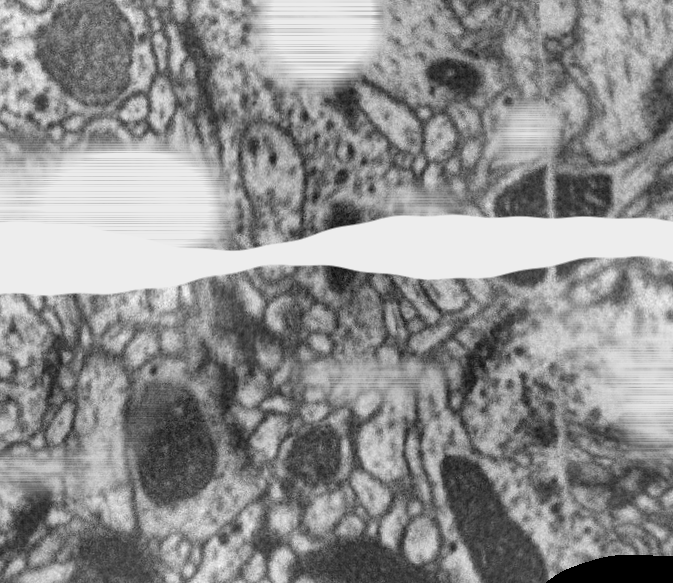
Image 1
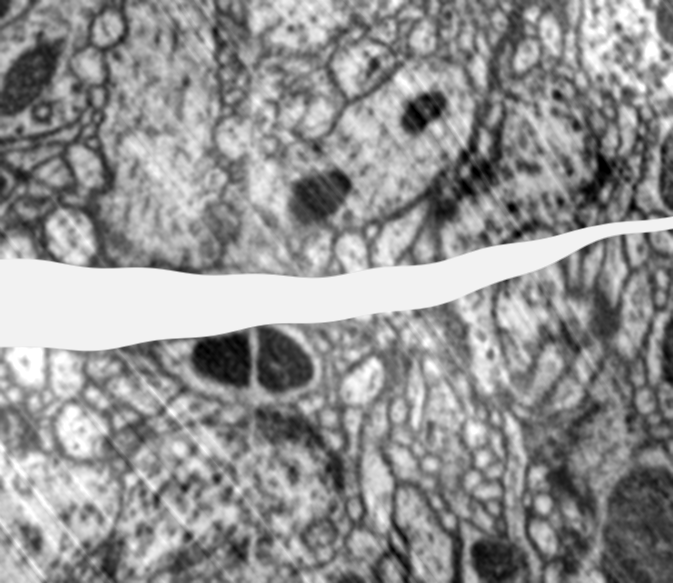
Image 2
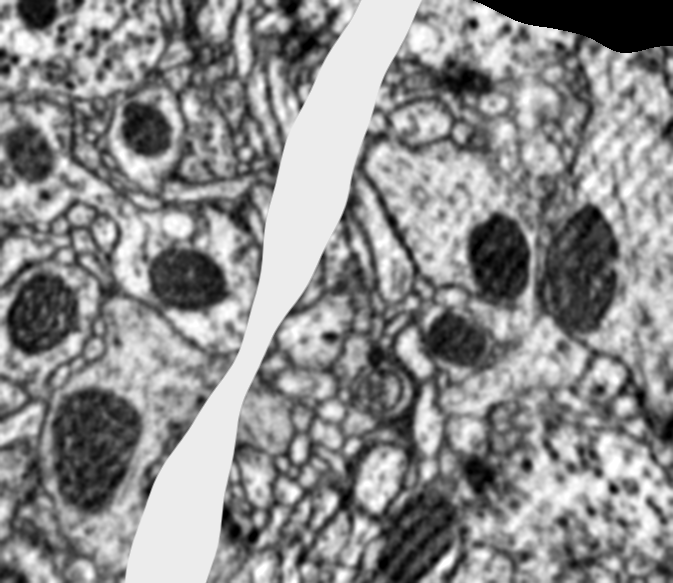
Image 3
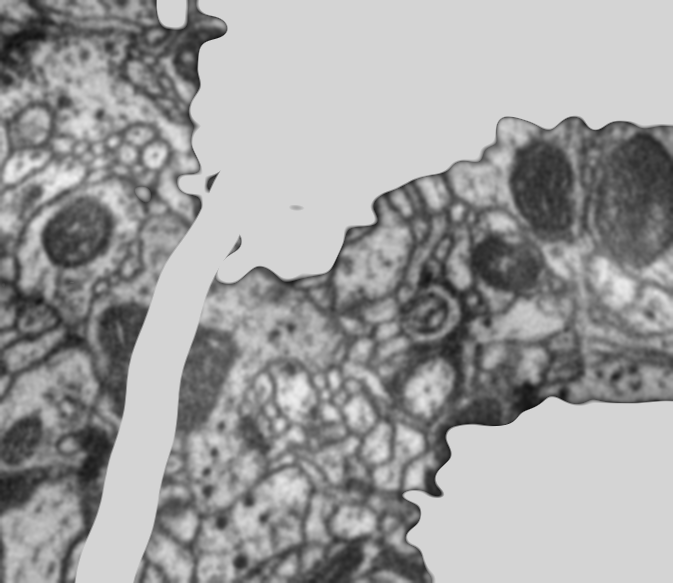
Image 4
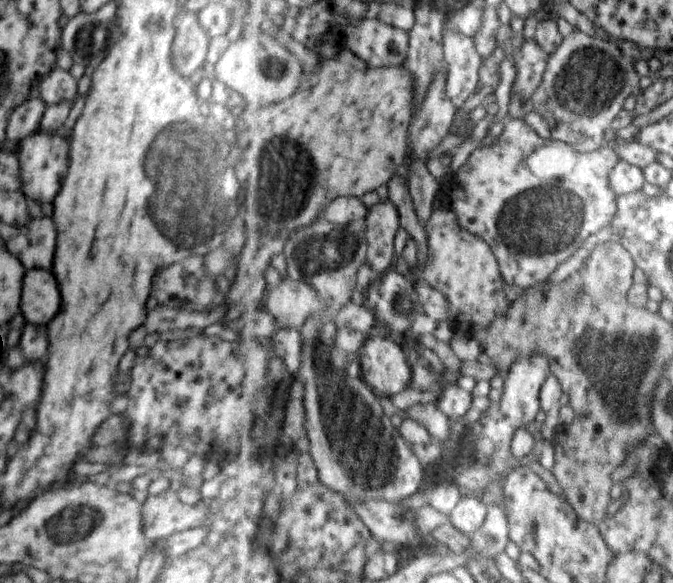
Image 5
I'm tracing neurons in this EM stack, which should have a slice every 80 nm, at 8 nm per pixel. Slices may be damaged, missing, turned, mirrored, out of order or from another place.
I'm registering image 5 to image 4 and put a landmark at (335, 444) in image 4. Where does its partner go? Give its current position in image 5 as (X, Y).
(481, 441)

